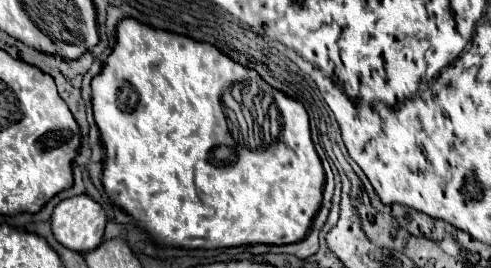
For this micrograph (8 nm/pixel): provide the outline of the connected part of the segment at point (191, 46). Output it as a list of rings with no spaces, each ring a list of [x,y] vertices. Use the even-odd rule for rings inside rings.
[[[121,18],[117,24],[117,42],[109,54],[103,70],[91,80],[91,104],[95,124],[101,134],[105,148],[103,160],[103,186],[107,196],[133,216],[159,246],[171,248],[231,248],[247,244],[291,244],[303,240],[313,216],[319,210],[325,172],[315,152],[309,132],[309,116],[301,102],[285,96],[283,92],[269,86],[255,70],[249,70],[229,56],[219,52],[215,46],[197,42],[187,36],[179,36],[167,30],[157,30],[137,22],[135,18]],[[219,148],[227,148],[227,156],[217,156]]]

